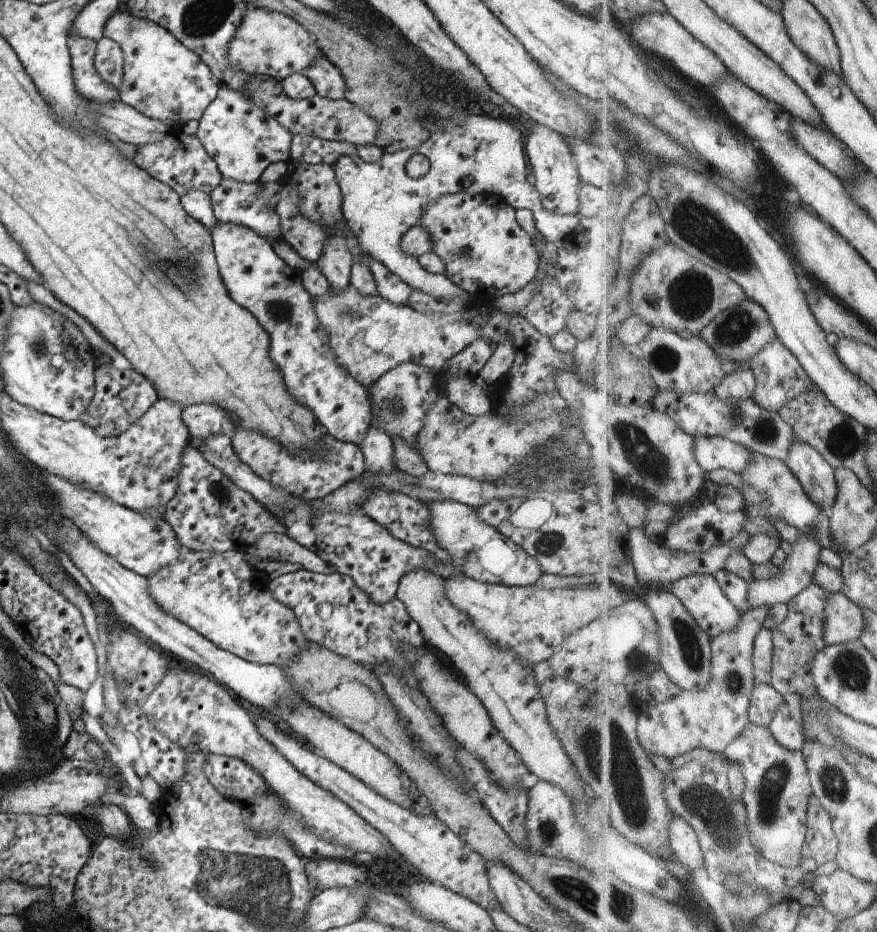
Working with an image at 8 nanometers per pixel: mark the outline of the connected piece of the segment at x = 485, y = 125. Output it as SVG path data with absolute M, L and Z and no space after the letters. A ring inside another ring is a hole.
M459 114L458 117L451 117L440 129L430 132L426 140L417 150L403 149L396 153L384 153L380 162L367 164L358 155L339 157L336 165L337 184L342 194L342 213L348 227L357 237L361 248L370 257L377 259L384 264L393 274L402 278L411 289L419 289L427 294L440 298L466 298L465 305L470 306L466 292L462 291L454 282L451 282L445 274L427 272L418 263L416 257L406 254L402 250L401 241L404 234L419 224L425 209L442 196L455 193L464 193L471 196L489 196L498 201L506 202L514 209L527 209L533 213L533 218L538 234L548 243L554 244L557 248L564 245L570 239L578 224L578 215L558 215L544 209L538 190L530 184L526 175L526 158L524 158L524 145L522 145L522 134L518 128L514 128L506 120L494 119L490 116L472 116L472 114ZM419 153L425 157L430 164L430 170L421 178L410 178L406 173L406 162L412 154Z

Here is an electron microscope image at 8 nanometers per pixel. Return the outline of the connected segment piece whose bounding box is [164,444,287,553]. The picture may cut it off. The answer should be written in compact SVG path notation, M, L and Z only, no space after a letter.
M191 444L182 456L178 491L165 507L164 518L187 552L226 553L232 547L239 552L256 543L262 532L286 533L287 528L264 509L248 492L231 482Z

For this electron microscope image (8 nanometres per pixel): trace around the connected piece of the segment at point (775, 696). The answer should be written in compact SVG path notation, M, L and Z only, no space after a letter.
M758 680L753 695L752 721L758 725L771 727L782 704L783 694L776 689L776 686Z

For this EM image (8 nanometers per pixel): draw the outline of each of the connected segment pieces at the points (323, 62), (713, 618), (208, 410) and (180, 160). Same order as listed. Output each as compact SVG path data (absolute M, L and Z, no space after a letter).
M326 56L317 57L315 64L302 73L312 82L317 95L331 100L345 99L346 84L341 71Z
M699 573L683 580L677 581L671 587L686 607L694 614L700 625L713 638L720 637L724 632L735 630L743 620L744 612L729 598L724 586L718 581L716 575Z
M201 403L184 406L182 421L186 424L192 438L208 439L222 434L232 437L238 430L237 422L221 405Z
M181 130L168 134L163 142L138 147L133 162L155 180L170 186L180 197L196 190L211 194L224 179L197 136L186 135Z

